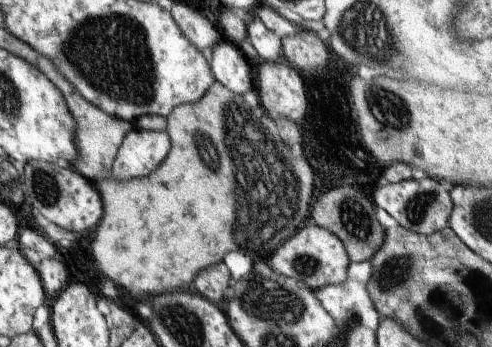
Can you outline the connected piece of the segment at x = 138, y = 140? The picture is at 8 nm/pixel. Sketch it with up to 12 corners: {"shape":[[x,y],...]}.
{"shape":[[134,126],[111,175],[143,178],[166,159],[169,133]]}

